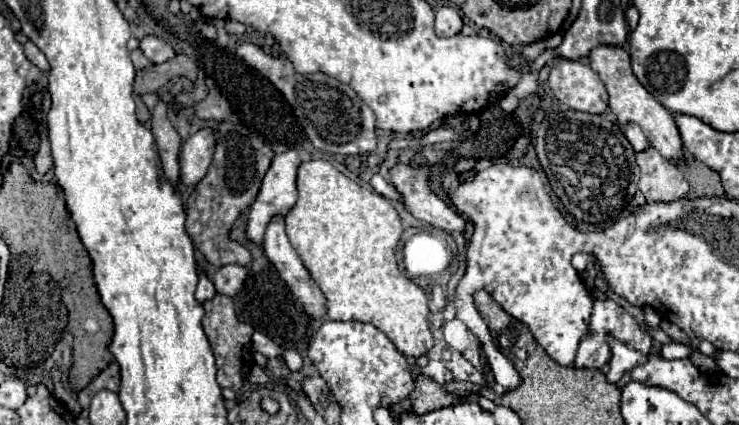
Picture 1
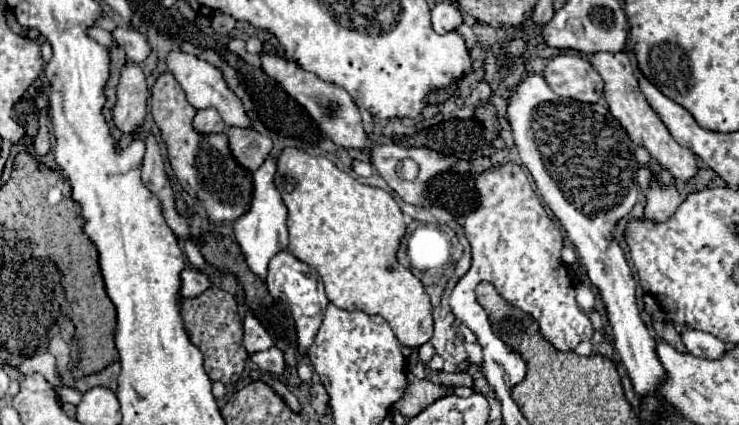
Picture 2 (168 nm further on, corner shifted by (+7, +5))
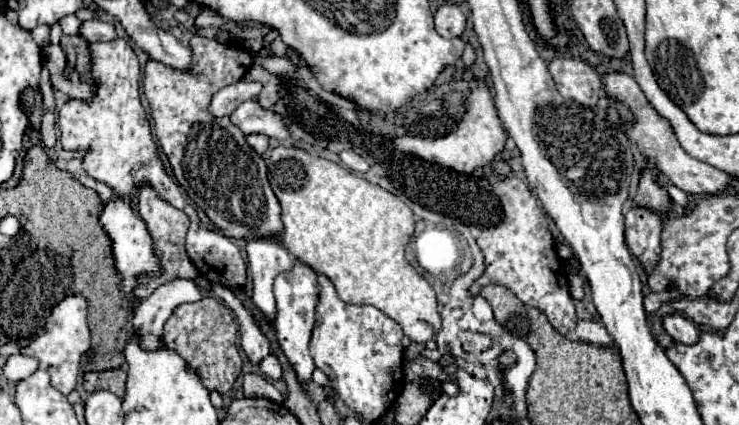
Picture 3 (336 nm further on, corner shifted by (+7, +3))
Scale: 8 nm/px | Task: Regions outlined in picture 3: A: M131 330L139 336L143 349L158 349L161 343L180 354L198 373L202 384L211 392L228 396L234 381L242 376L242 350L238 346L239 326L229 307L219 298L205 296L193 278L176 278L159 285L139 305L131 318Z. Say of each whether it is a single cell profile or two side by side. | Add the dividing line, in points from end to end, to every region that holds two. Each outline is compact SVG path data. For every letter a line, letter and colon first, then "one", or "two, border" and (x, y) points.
A: two, border (205, 296), (193, 302), (184, 302), (171, 313), (162, 328), (160, 337), (162, 342)

